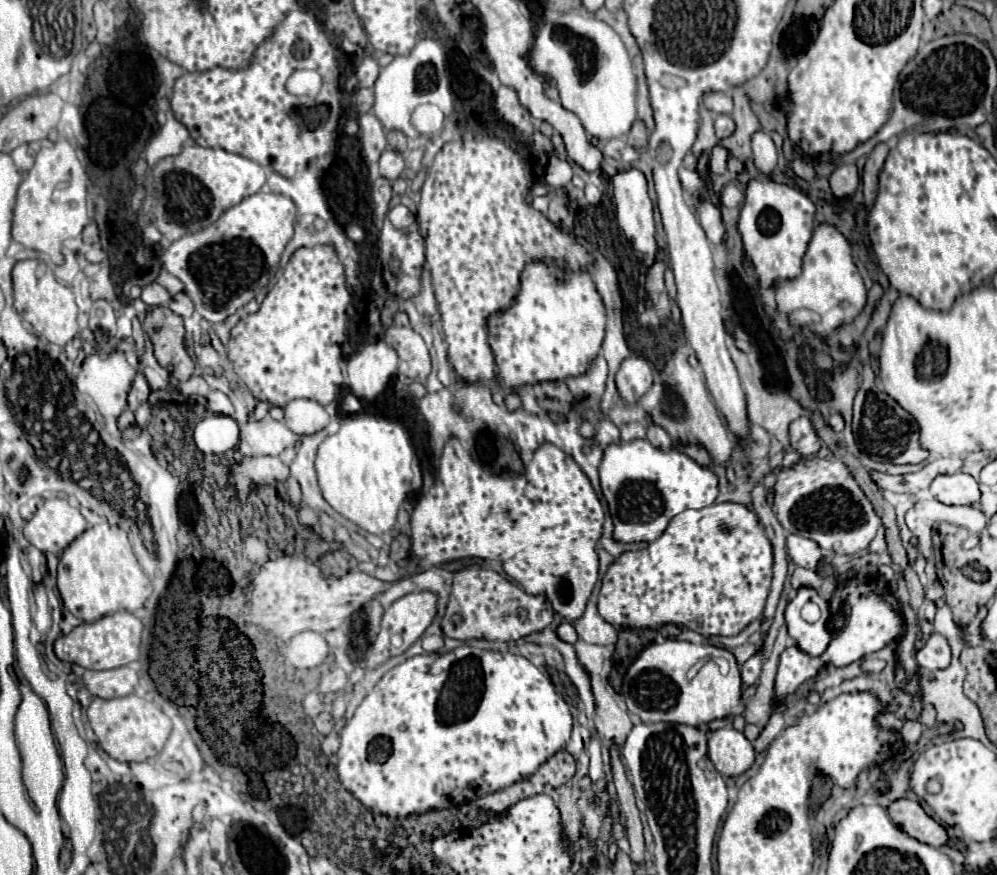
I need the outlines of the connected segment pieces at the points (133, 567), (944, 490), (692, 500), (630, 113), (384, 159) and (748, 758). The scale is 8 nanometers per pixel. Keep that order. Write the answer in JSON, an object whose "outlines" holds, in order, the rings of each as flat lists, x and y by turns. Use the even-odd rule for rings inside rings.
{"outlines":[[[110,524,88,528,84,536,78,536,62,552,56,584,66,610,70,610,70,614,82,622,94,622,112,612,132,612,142,608,152,592,150,580,140,568,126,532]],[[958,472,952,476,938,476,930,486,932,496,942,504,976,504,980,500,978,480,970,474]],[[648,440,610,444,604,450,604,458,600,462,600,486,614,522,616,542,654,542,666,530,668,522,676,514,680,514,686,508,710,506,718,496,718,478,714,476,712,470,698,466,690,456,678,450,662,452,656,446,652,446]],[[584,12,546,14,544,26,534,36,530,64,536,74,542,74,556,84,562,106,580,118,584,130,590,136,598,140,610,140,616,136,626,136,630,132,636,120,636,76,624,42,606,22,596,20]],[[384,150,380,156,380,176,386,180,396,180,404,172,404,156,394,150]],[[720,728,708,736,708,756,720,774,736,778,754,764,756,750,736,728]]]}

